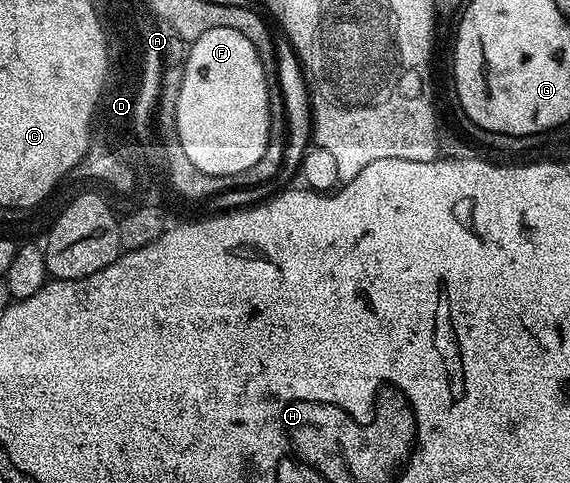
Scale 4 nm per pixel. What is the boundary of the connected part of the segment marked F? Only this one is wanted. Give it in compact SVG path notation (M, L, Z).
M212 27L191 45L180 83L175 123L188 159L213 177L231 177L260 163L270 138L270 104L256 47L232 31Z

